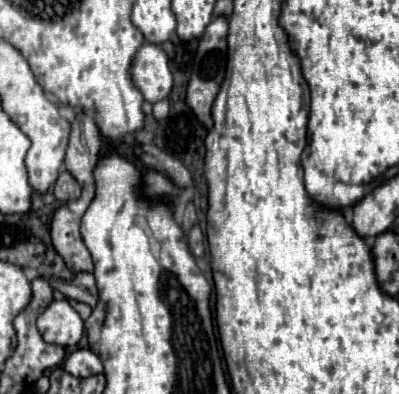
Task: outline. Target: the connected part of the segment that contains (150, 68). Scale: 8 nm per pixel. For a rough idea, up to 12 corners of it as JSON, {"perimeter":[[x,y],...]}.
{"perimeter":[[144,44],[132,80],[144,100],[164,100],[172,90],[168,54]]}

